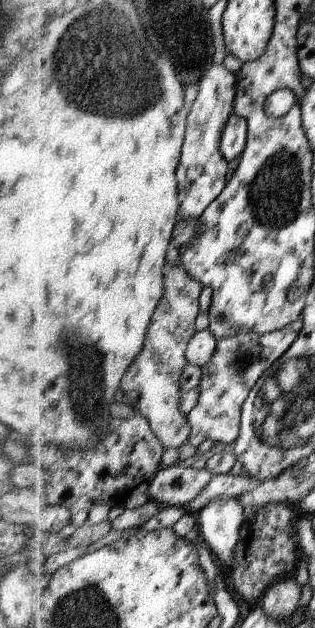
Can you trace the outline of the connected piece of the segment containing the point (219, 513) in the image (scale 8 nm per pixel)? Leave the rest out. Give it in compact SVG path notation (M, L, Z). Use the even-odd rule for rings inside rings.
M223 495L207 503L197 515L205 541L213 549L215 555L228 564L229 569L236 557L238 542L241 540L241 529L245 524L245 510L245 505L239 497Z

